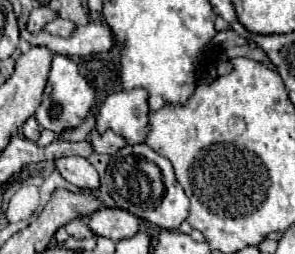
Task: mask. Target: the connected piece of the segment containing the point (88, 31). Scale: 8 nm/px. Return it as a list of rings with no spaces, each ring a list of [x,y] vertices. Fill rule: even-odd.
[[[89,22],[87,26],[77,26],[73,36],[69,38],[51,36],[45,30],[41,34],[29,34],[29,30],[23,24],[19,24],[19,28],[21,28],[21,36],[31,44],[47,46],[55,54],[65,54],[65,56],[89,56],[95,52],[105,52],[113,42],[113,34],[109,26],[93,24],[93,22]]]

